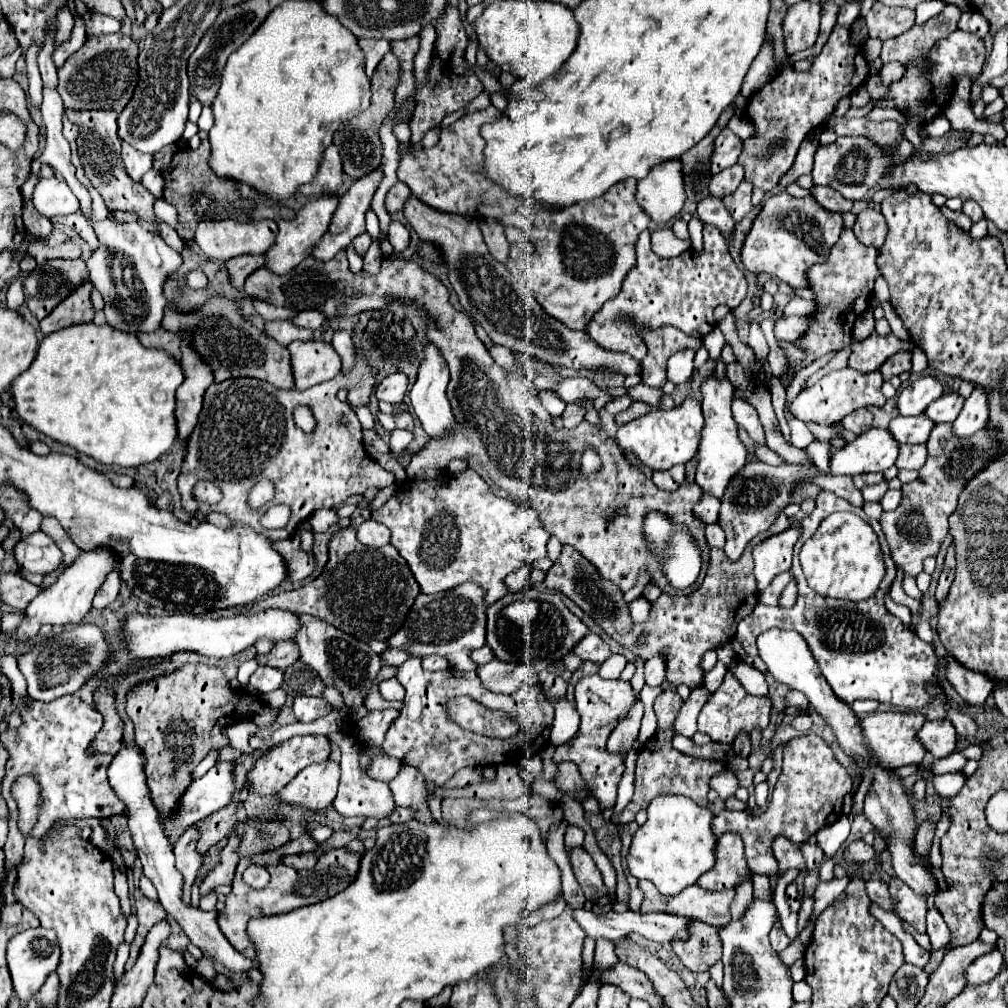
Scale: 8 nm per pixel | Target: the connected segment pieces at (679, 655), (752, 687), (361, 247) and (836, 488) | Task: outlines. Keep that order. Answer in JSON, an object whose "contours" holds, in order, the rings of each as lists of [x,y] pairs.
{"contours":[[[[563,545],[561,557],[547,571],[545,585],[549,589],[567,595],[611,639],[627,647],[635,657],[643,657],[645,651],[651,651],[651,655],[657,651],[663,653],[667,663],[665,671],[667,681],[673,685],[685,683],[693,689],[699,687],[703,681],[703,671],[699,667],[699,661],[705,655],[705,651],[717,649],[725,641],[731,641],[739,621],[745,619],[749,613],[753,613],[755,605],[759,603],[759,591],[753,577],[751,551],[753,545],[747,545],[741,559],[733,563],[727,557],[723,557],[721,549],[711,547],[709,569],[701,587],[691,595],[661,595],[651,605],[649,617],[643,623],[633,623],[629,607],[623,601],[623,593],[611,581],[605,581],[605,577],[601,577],[597,569],[593,569],[593,563],[585,561],[585,557],[581,557],[581,553],[577,553],[571,545]]],[[[735,663],[733,675],[739,679],[739,683],[751,693],[751,695],[763,695],[769,697],[769,685],[765,681],[765,675],[757,669],[749,667],[747,663]]],[[[361,233],[359,237],[355,237],[355,239],[351,241],[351,245],[353,245],[353,249],[363,257],[363,255],[367,253],[369,245],[371,245],[371,237],[369,237],[369,233]]],[[[821,475],[817,479],[813,479],[813,483],[817,483],[821,489],[835,493],[837,497],[843,497],[845,501],[853,503],[855,507],[863,507],[863,497],[861,491],[853,485],[851,477],[829,477],[829,475]]]]}

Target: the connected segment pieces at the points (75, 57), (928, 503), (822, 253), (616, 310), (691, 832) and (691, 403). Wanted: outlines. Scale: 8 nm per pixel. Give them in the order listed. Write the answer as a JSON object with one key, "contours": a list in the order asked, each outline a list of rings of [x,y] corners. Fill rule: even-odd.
{"contours":[[[[123,33],[89,37],[85,45],[69,55],[57,69],[57,93],[65,109],[115,109],[121,113],[137,87],[137,53],[137,43]]],[[[951,423],[935,425],[927,439],[927,463],[919,469],[919,477],[903,485],[903,501],[895,511],[881,515],[881,527],[887,537],[891,557],[903,567],[905,575],[923,571],[923,559],[935,557],[947,535],[947,517],[955,511],[957,499],[977,471],[1001,453],[1001,445],[993,439],[989,429],[977,431],[973,437],[959,439],[951,435]]],[[[781,191],[771,195],[753,219],[741,247],[741,261],[751,273],[767,273],[793,289],[805,289],[809,285],[805,277],[807,269],[815,263],[827,261],[841,231],[843,221],[839,213],[825,211],[813,197],[795,199]]],[[[705,224],[702,234],[705,243],[703,253],[685,251],[679,257],[661,259],[651,251],[651,233],[643,231],[637,239],[637,265],[629,271],[619,295],[607,301],[591,317],[589,329],[585,329],[591,341],[597,341],[597,345],[601,345],[603,349],[625,353],[635,361],[641,361],[643,341],[635,333],[637,325],[645,325],[651,329],[657,329],[659,325],[673,325],[697,339],[703,339],[709,331],[713,331],[713,309],[717,305],[727,305],[729,309],[735,309],[747,293],[747,281],[731,259],[720,230]],[[625,313],[633,315],[633,319],[637,321],[623,321],[621,315]]],[[[663,795],[651,801],[647,807],[647,821],[641,825],[627,853],[627,867],[635,879],[651,881],[663,895],[677,895],[685,887],[693,885],[705,871],[715,865],[715,843],[711,831],[713,815],[709,809],[699,807],[689,797]]],[[[689,397],[683,401],[681,407],[669,411],[651,411],[627,425],[621,425],[617,429],[615,443],[619,445],[619,449],[633,467],[665,471],[677,463],[687,463],[697,453],[701,429],[703,429],[701,405],[693,397]]]]}

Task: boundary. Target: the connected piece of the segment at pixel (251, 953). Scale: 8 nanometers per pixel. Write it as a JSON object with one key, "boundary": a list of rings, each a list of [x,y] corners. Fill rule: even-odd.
{"boundary":[[[305,833],[299,839],[293,839],[281,851],[269,851],[269,853],[263,853],[263,855],[253,857],[251,861],[245,861],[245,859],[239,861],[237,873],[235,873],[235,879],[233,879],[233,891],[227,895],[225,909],[217,917],[217,923],[219,923],[221,933],[227,937],[227,941],[239,953],[243,953],[249,959],[255,959],[255,949],[253,949],[253,945],[251,945],[251,941],[247,937],[247,931],[245,931],[247,929],[247,921],[251,917],[287,913],[287,911],[293,911],[293,909],[299,909],[299,907],[305,907],[305,905],[313,905],[313,903],[325,901],[327,897],[335,897],[337,893],[341,893],[343,889],[347,889],[353,883],[353,879],[355,879],[355,875],[359,871],[361,857],[357,853],[347,851],[345,847],[333,847],[333,849],[329,849],[325,855],[319,857],[317,865],[311,871],[297,871],[297,869],[287,867],[283,863],[283,857],[287,857],[287,855],[311,853],[311,851],[317,851],[317,849],[319,849],[319,843],[315,843],[313,837]],[[249,863],[251,865],[265,865],[265,869],[269,871],[271,879],[269,879],[269,885],[265,889],[253,889],[253,887],[249,887],[243,881],[243,871],[247,869]]]}

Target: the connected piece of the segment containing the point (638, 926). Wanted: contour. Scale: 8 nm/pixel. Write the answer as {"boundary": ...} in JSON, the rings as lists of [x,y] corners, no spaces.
{"boundary":[[[575,909],[573,917],[589,937],[593,937],[593,939],[607,937],[611,941],[617,941],[617,939],[627,937],[631,933],[639,933],[641,937],[655,941],[655,943],[685,941],[687,929],[689,929],[689,923],[691,923],[689,917],[679,917],[679,915],[669,915],[669,913],[633,913],[633,911],[625,911],[625,913],[609,911],[605,915],[595,915],[593,911],[587,911],[587,909]]]}

